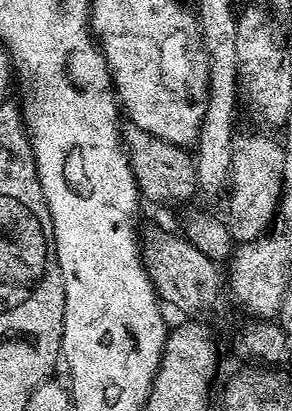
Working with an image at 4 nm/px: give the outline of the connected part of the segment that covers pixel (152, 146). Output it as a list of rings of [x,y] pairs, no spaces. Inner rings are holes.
[[[129,125],[123,131],[128,159],[132,161],[132,171],[141,195],[152,202],[161,202],[164,206],[180,206],[192,197],[197,197],[200,185],[196,171],[195,157],[185,147],[175,146],[158,136],[150,136],[150,132],[142,132],[142,128]]]

